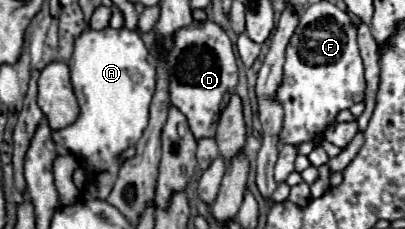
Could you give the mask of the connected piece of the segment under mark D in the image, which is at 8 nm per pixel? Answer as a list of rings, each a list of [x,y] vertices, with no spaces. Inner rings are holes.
[[[192,22],[184,28],[180,28],[180,32],[176,32],[172,36],[172,46],[166,48],[164,40],[156,34],[154,38],[154,52],[156,56],[166,56],[166,70],[170,76],[170,100],[172,104],[188,118],[190,130],[196,138],[206,138],[206,136],[214,136],[216,134],[216,120],[220,116],[220,112],[226,108],[230,96],[236,90],[238,84],[238,66],[236,66],[236,58],[234,58],[234,50],[232,50],[232,42],[228,38],[228,34],[214,22]]]

